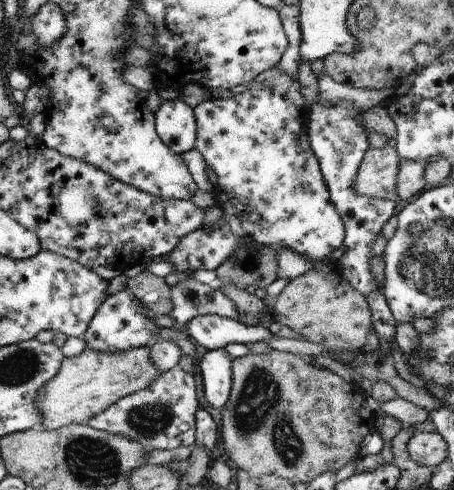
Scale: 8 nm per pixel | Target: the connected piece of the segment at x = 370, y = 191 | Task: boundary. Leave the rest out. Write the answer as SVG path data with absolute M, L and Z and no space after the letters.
M390 147L371 148L364 153L355 177L355 193L365 197L385 199L401 204L398 194L398 173L401 157L398 150Z

